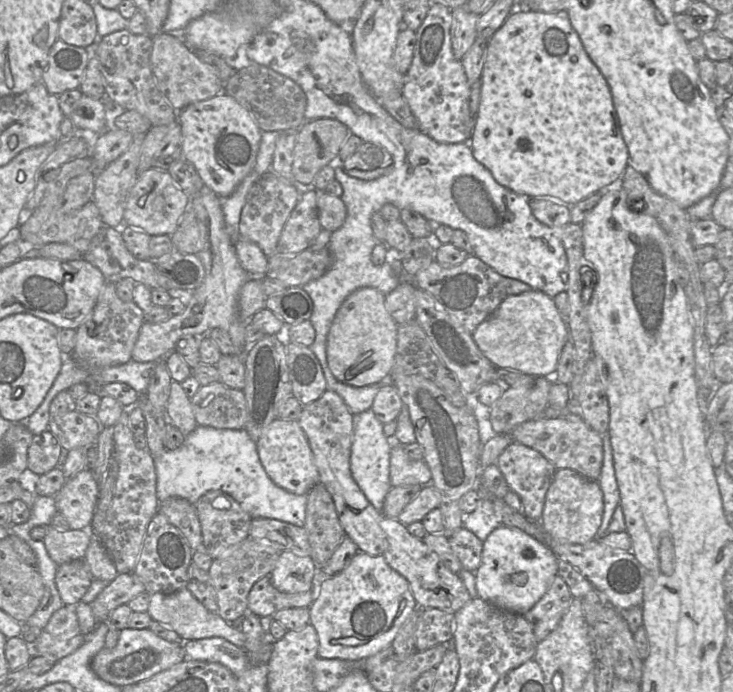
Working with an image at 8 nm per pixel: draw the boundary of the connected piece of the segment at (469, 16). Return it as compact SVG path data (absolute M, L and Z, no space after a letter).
M467 6L452 9L451 42L456 59L462 61L476 40L478 19Z

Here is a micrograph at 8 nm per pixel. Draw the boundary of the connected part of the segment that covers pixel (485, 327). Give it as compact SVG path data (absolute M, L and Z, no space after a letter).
M532 289L508 296L477 326L472 336L482 354L496 368L515 369L533 377L553 377L569 339L569 330L554 299L542 291Z

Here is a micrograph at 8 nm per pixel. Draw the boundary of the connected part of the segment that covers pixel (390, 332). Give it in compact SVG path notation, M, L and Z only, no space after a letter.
M364 287L354 291L338 309L327 336L327 363L332 374L350 386L367 386L390 376L397 348L397 326L385 306L385 295L379 290Z

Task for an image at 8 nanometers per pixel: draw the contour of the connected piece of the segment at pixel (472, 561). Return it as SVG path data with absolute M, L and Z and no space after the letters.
M464 527L448 534L448 540L462 568L474 573L481 564L483 541Z

